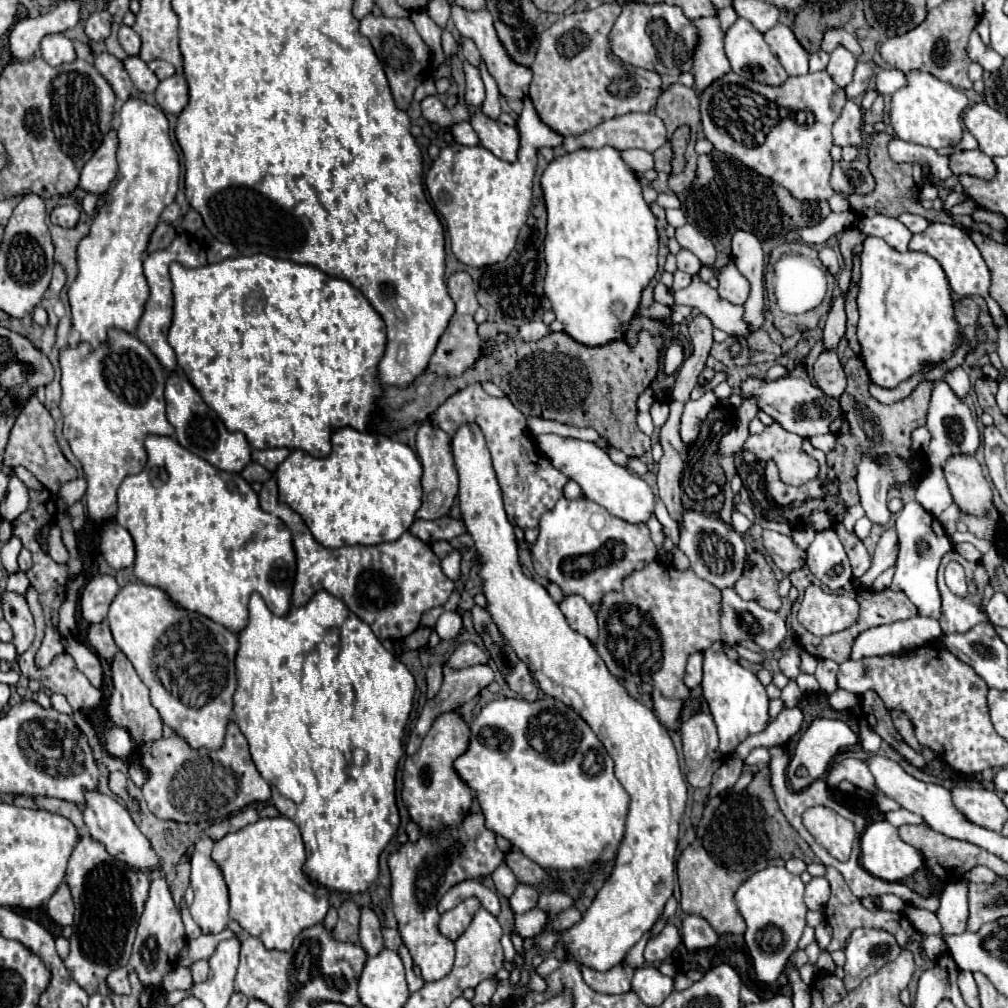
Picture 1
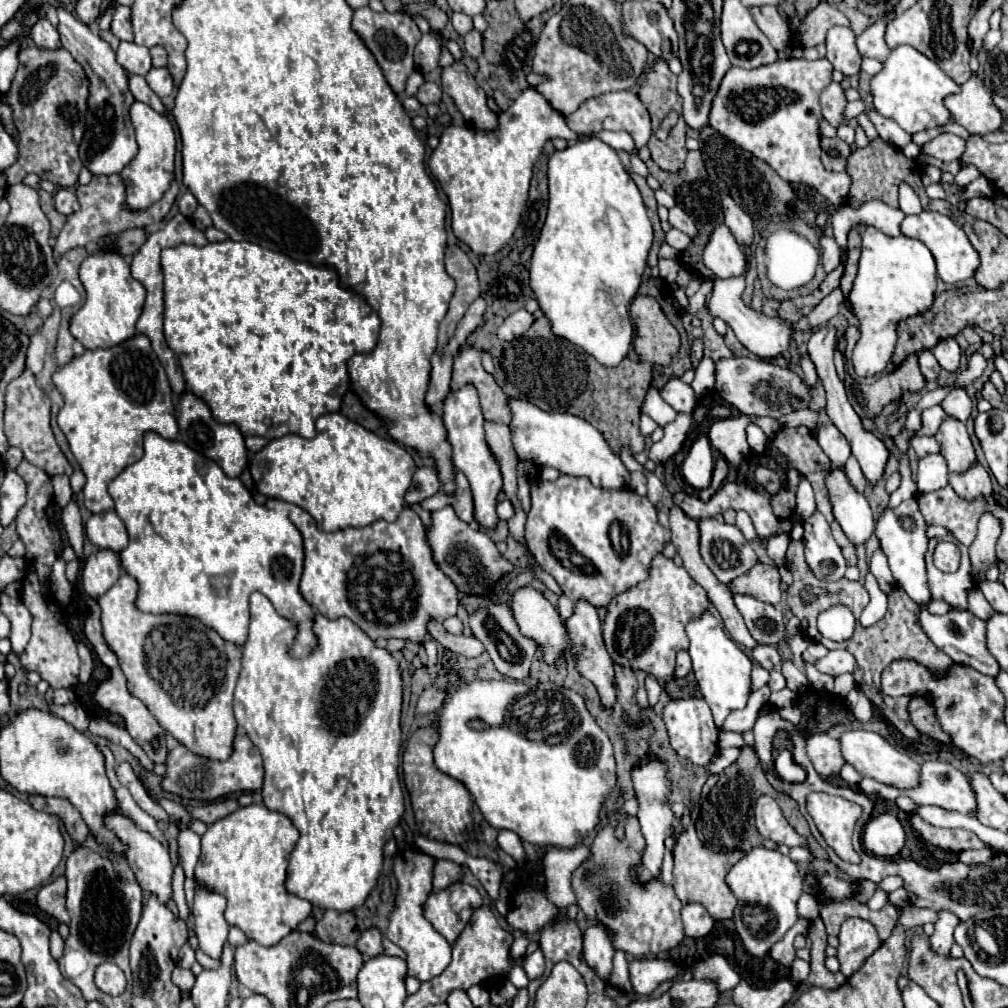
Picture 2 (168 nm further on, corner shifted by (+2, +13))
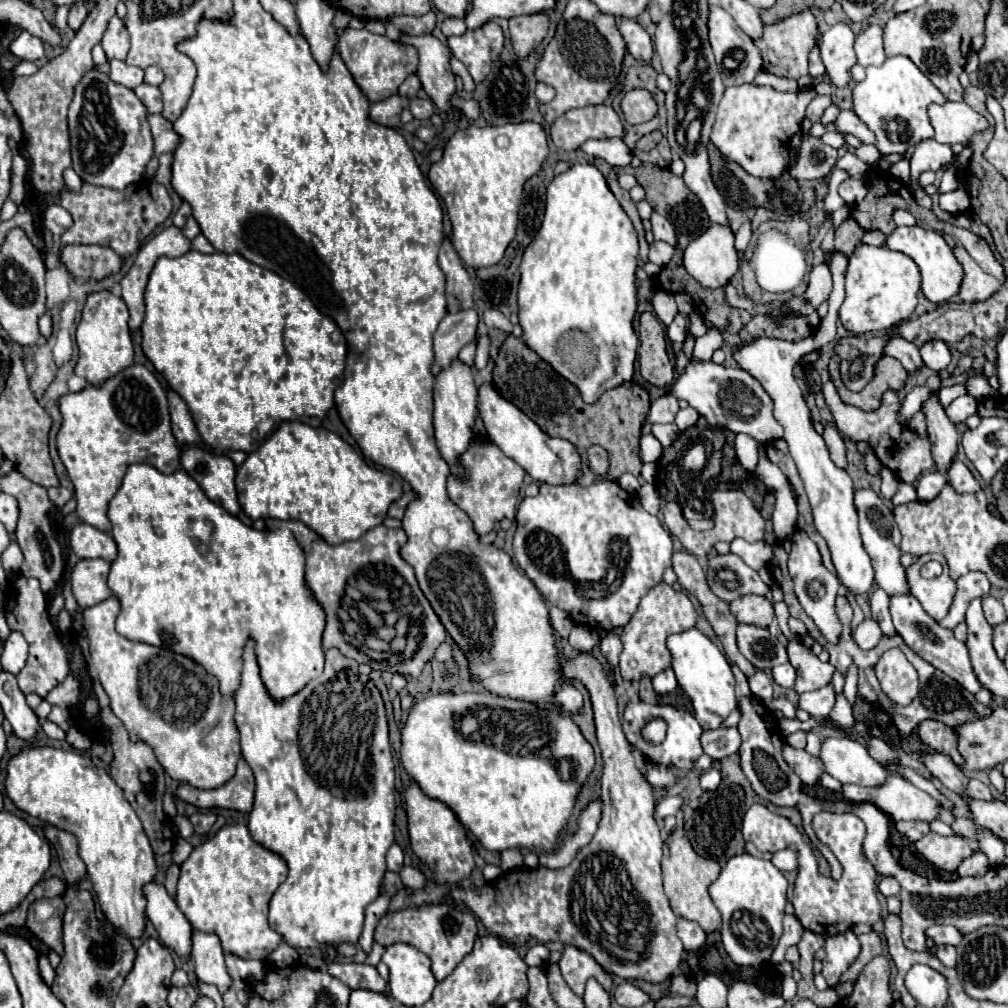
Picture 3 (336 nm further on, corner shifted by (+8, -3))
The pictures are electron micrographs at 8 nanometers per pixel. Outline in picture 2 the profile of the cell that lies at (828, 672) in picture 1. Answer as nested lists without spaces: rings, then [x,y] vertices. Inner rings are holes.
[[[812,642],[812,644],[808,646],[808,650],[802,654],[802,658],[804,658],[804,660],[810,660],[810,662],[816,662],[816,660],[824,658],[826,654],[828,654],[828,650],[826,650],[820,642]]]

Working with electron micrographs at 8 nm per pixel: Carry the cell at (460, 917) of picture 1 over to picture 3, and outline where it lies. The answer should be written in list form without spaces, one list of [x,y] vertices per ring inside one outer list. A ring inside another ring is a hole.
[[[422,904],[422,906],[408,906],[396,912],[386,912],[374,930],[374,942],[380,946],[392,946],[398,942],[406,942],[416,950],[424,952],[432,962],[432,974],[436,982],[442,982],[450,972],[462,962],[476,940],[476,920],[470,910],[460,912],[452,904]]]

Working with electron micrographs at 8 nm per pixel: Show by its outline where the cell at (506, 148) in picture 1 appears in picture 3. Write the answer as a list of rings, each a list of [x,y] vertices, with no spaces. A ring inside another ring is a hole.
[[[432,34],[422,36],[400,36],[402,44],[410,44],[418,52],[418,78],[424,92],[440,110],[450,110],[450,96],[456,92],[454,72],[450,70],[450,50]]]

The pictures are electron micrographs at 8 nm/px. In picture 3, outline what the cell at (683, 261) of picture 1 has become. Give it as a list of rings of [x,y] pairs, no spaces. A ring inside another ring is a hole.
[[[654,242],[654,244],[650,244],[648,260],[658,264],[658,266],[664,266],[664,264],[670,262],[672,254],[674,254],[674,248],[670,244],[666,244],[666,242]]]

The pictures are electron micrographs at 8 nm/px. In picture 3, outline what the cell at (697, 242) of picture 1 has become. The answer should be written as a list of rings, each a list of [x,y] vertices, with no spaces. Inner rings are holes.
[[[652,212],[650,222],[652,222],[652,234],[654,234],[656,240],[664,240],[664,242],[668,242],[668,244],[672,244],[672,246],[676,244],[674,228],[672,228],[672,224],[670,224],[664,216],[660,216],[658,212]]]

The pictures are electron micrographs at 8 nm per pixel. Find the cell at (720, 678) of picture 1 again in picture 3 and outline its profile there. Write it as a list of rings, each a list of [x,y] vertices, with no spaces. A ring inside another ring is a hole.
[[[698,628],[670,634],[666,638],[666,646],[672,654],[672,670],[676,674],[678,686],[690,696],[694,716],[700,722],[700,726],[706,730],[706,724],[710,722],[712,716],[724,720],[736,708],[736,696],[734,696],[734,674],[722,650]]]

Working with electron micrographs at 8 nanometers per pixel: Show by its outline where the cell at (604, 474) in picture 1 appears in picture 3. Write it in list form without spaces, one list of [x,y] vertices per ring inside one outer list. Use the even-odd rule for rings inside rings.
[[[484,382],[478,388],[478,414],[484,422],[488,438],[516,464],[520,464],[534,480],[546,484],[572,484],[580,476],[580,458],[576,448],[560,438],[550,438],[520,408],[494,392],[494,384]]]

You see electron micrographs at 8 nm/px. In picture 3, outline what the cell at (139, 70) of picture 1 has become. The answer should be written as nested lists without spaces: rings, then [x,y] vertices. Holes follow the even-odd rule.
[[[110,60],[110,80],[126,86],[126,88],[136,88],[142,84],[144,70],[138,66],[130,66],[122,60]]]

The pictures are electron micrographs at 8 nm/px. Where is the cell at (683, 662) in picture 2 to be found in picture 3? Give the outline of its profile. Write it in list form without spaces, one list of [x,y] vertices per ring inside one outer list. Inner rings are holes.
[[[666,668],[666,670],[662,670],[660,674],[656,674],[656,676],[652,678],[652,688],[654,688],[656,694],[672,692],[676,686],[678,686],[678,682],[676,682],[676,676],[674,676],[672,668]]]

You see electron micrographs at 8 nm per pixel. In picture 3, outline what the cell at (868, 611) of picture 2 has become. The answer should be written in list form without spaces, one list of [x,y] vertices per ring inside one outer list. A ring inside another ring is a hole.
[[[866,618],[854,632],[854,640],[862,650],[872,650],[880,642],[880,638],[882,638],[882,632],[872,618]]]

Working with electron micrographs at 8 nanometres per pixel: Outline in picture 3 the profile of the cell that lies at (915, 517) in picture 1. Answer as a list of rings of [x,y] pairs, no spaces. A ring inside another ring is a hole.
[[[860,488],[854,492],[854,506],[858,512],[858,520],[860,520],[860,534],[862,534],[862,546],[864,550],[870,554],[874,570],[876,570],[876,582],[878,586],[888,594],[888,596],[896,596],[896,594],[908,594],[908,580],[906,580],[906,570],[900,566],[900,530],[894,522],[894,514],[890,508],[886,508],[886,504],[882,502],[882,498],[872,490],[872,488]]]

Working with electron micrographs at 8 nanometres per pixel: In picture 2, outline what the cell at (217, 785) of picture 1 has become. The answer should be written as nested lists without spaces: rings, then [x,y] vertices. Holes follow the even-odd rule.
[[[236,736],[232,744],[232,756],[228,760],[208,760],[204,756],[198,756],[190,752],[186,746],[176,744],[174,750],[168,752],[166,760],[166,774],[162,776],[162,790],[176,794],[184,800],[202,800],[202,802],[214,802],[222,796],[234,794],[234,792],[254,792],[260,790],[264,782],[264,766],[260,752],[254,750],[254,744],[248,736]]]

